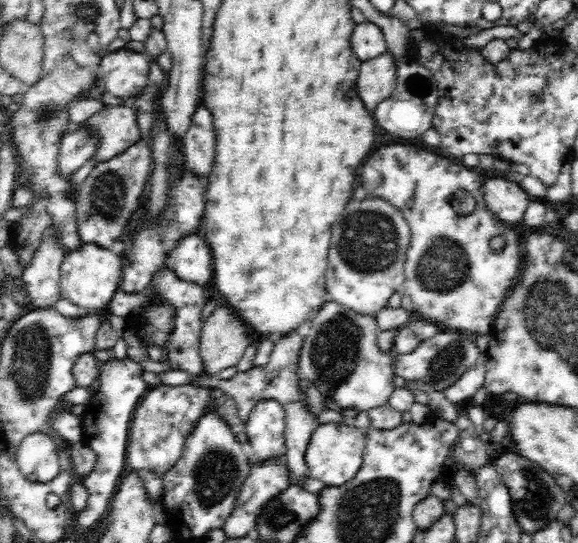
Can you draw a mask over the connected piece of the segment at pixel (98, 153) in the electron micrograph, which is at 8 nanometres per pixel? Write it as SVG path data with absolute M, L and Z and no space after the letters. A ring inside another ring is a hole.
M129 103L125 105L103 105L89 119L79 123L79 129L87 130L95 138L95 151L87 161L93 159L105 161L131 147L139 139L139 126L135 110Z

